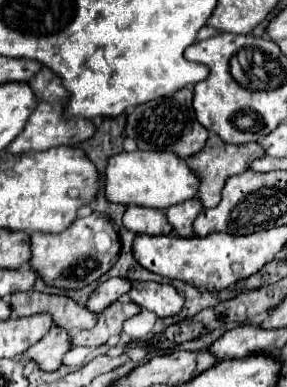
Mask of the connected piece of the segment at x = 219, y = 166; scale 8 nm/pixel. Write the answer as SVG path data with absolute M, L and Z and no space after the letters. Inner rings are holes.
M209 133L209 139L207 139L207 145L185 159L185 163L189 163L189 169L199 175L199 201L205 209L211 209L211 207L217 207L219 199L221 199L221 187L223 183L231 177L231 175L239 175L247 169L247 165L253 161L253 159L259 159L263 157L265 153L261 151L261 145L259 143L241 143L241 145L229 145L229 143L221 143L221 139L217 139L217 135Z

